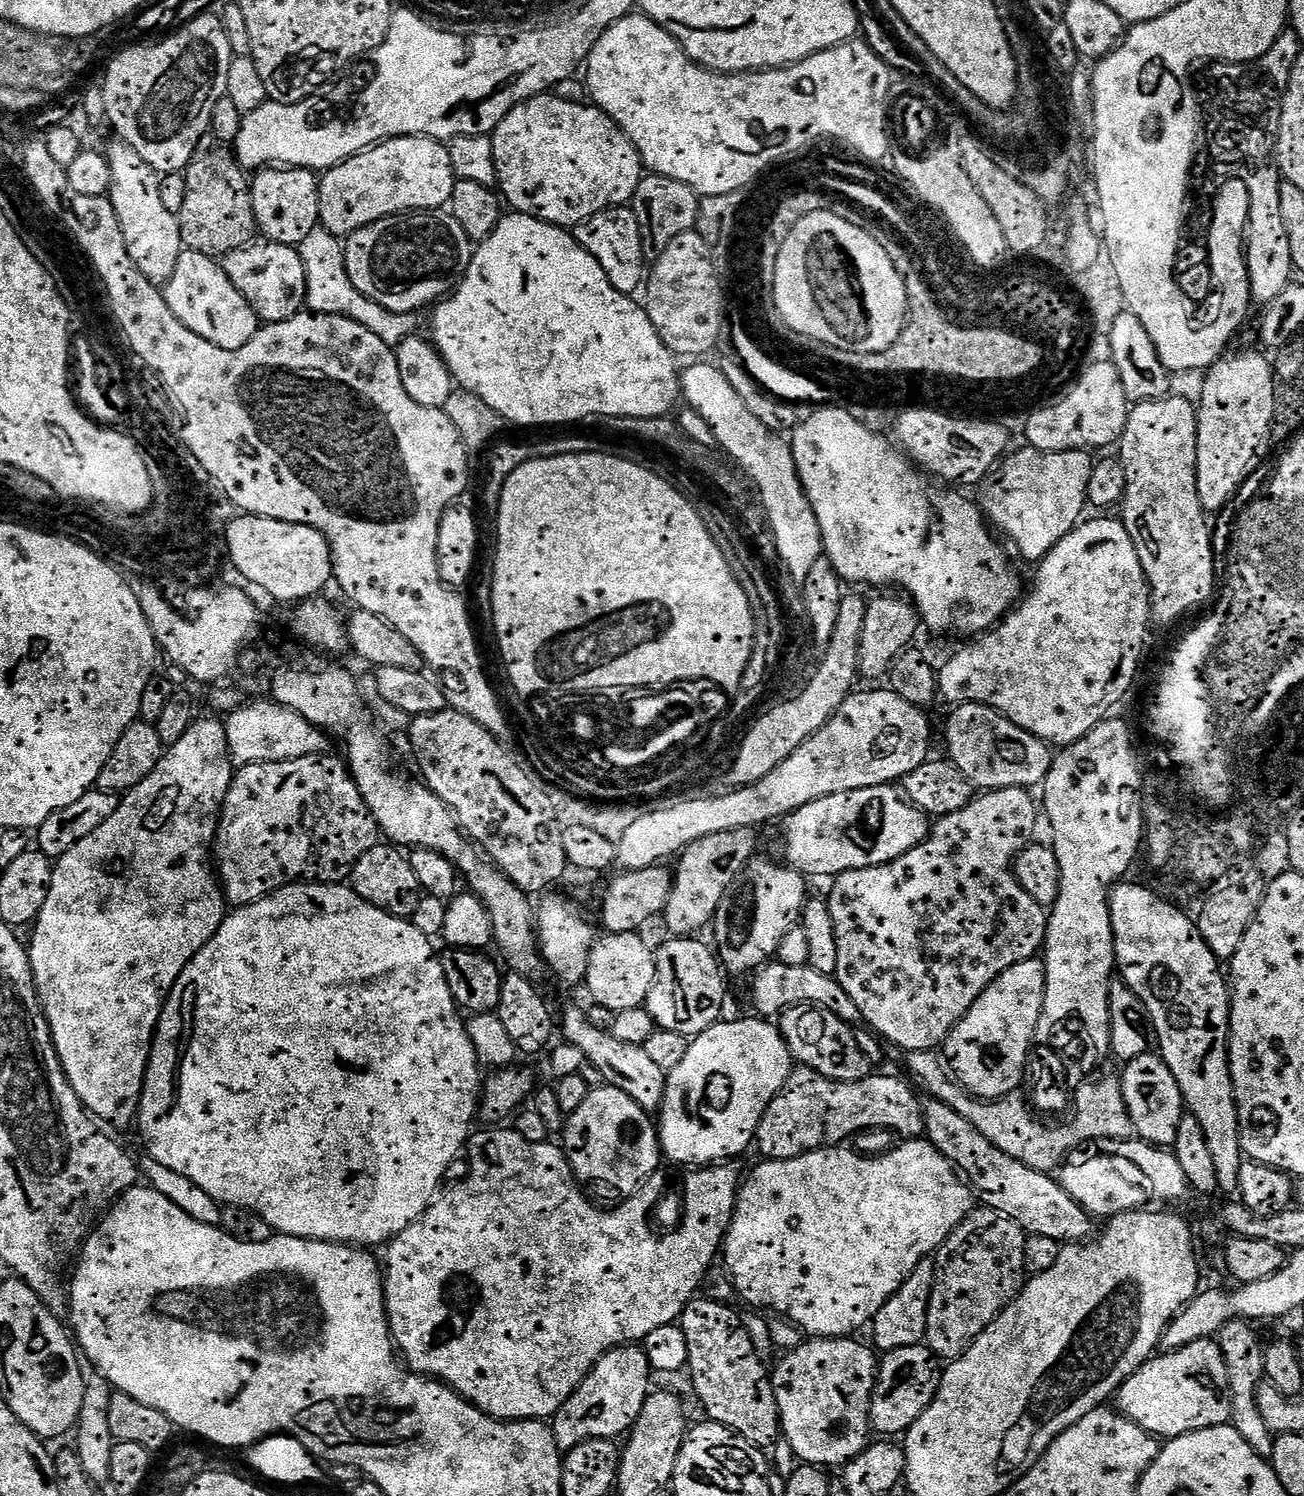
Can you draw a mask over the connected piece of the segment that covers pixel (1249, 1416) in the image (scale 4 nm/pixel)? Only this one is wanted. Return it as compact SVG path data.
M1245 1319L1232 1320L1218 1333L1218 1343L1224 1352L1224 1361L1228 1366L1230 1390L1232 1391L1232 1419L1231 1427L1238 1430L1246 1442L1259 1456L1268 1458L1272 1454L1274 1433L1263 1420L1261 1405L1258 1403L1258 1393L1261 1382L1265 1379L1264 1358L1265 1345L1260 1345L1256 1332L1251 1323Z

